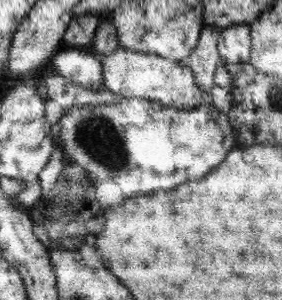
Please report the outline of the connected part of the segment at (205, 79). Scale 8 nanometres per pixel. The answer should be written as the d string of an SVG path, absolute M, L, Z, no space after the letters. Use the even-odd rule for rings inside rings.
M205 23L198 43L185 61L193 69L194 79L202 92L210 93L215 86L216 68L222 61L217 48L220 34L220 29Z

